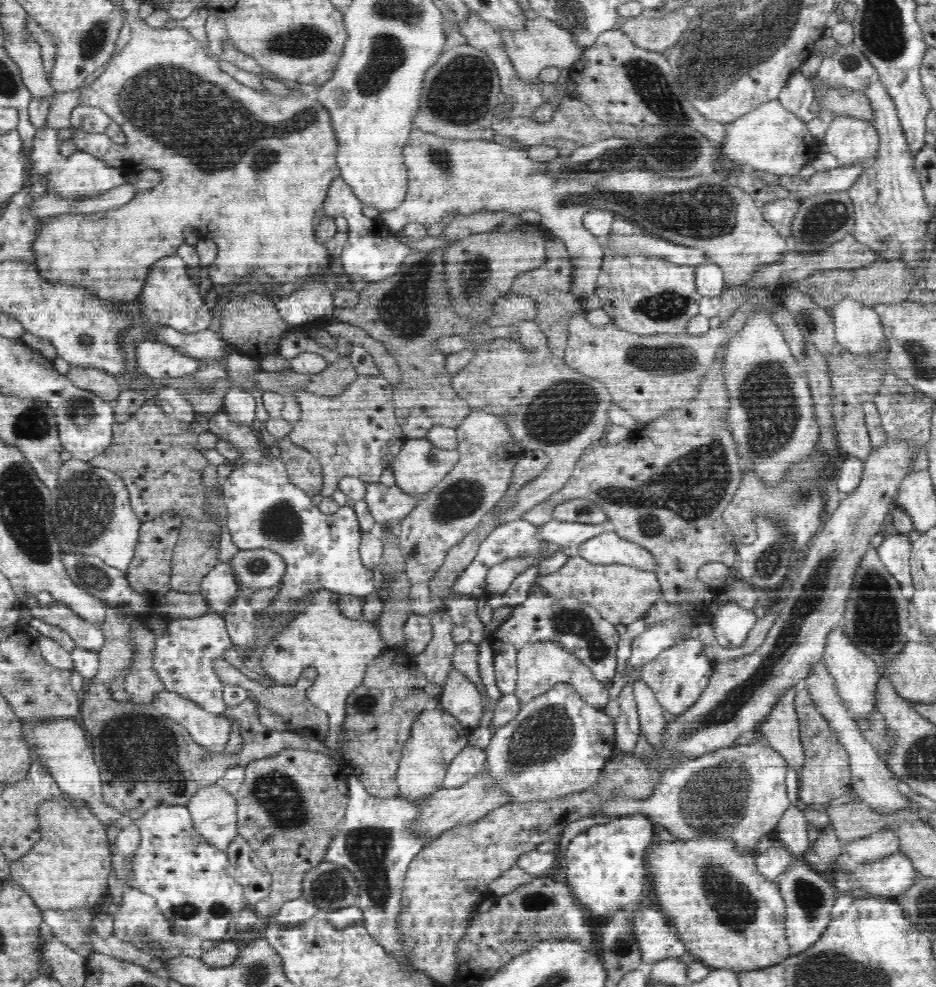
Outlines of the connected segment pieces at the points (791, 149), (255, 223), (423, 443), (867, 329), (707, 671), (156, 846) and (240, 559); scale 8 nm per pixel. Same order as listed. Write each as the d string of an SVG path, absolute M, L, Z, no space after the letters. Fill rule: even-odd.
M779 99L769 100L726 125L726 138L719 144L722 160L738 165L748 165L753 170L770 172L778 176L798 174L814 159L819 142L811 135L807 123L787 111Z
M146 24L136 25L127 44L109 61L102 71L93 77L92 83L79 86L80 96L78 102L80 105L100 107L110 116L113 122L121 126L122 132L126 135L126 144L116 144L105 133L84 132L80 129L75 131L70 141L74 143L75 150L88 152L96 156L96 158L106 161L107 165L125 172L144 169L158 170L160 171L160 182L154 188L136 194L130 202L120 206L120 208L87 215L61 214L54 217L44 217L41 232L33 240L31 248L35 252L37 270L47 282L60 282L60 284L69 284L69 286L85 286L87 290L96 291L97 298L115 300L115 302L133 302L143 292L152 266L155 266L155 263L162 258L176 255L180 246L183 246L184 229L187 226L196 228L200 232L202 239L213 240L218 246L217 258L214 263L208 266L210 280L216 285L224 285L224 282L232 285L232 282L238 282L240 276L254 272L254 270L262 270L262 272L274 276L276 282L282 282L282 284L286 284L290 280L292 282L297 282L298 280L314 281L319 276L325 275L324 272L329 268L332 257L327 252L325 245L317 241L312 230L312 224L314 224L314 217L319 214L323 206L323 201L327 197L334 178L340 177L341 174L336 162L338 141L336 141L336 132L334 127L332 127L332 117L330 117L328 109L323 107L318 99L308 98L300 90L292 90L292 96L288 96L288 98L280 98L276 94L262 94L261 90L234 80L231 74L226 74L226 72L220 70L216 60L209 56L202 44L194 39L184 27L168 28L164 26L152 28ZM182 76L186 80L188 80L188 76L194 76L196 80L192 80L194 84L182 84ZM270 130L274 130L276 136L270 136L268 134Z
M427 438L407 439L390 464L393 467L395 485L409 496L427 494L456 466L459 458L457 449L444 450L434 446Z
M843 298L829 310L833 316L835 341L846 347L848 351L854 352L854 354L875 355L881 343L887 343L879 316L872 307L860 304L856 300L852 300L852 298Z
M690 637L663 650L650 662L644 663L641 666L640 681L645 682L653 690L664 710L679 715L696 702L708 686L714 669L715 665L712 664L711 658L704 653L703 642Z
M156 807L132 825L140 829L140 846L130 860L133 874L128 886L154 898L176 932L221 941L235 915L250 907L242 886L229 876L226 851L218 850L195 831L186 807Z
M267 548L240 550L229 561L238 585L270 588L283 581L287 562Z

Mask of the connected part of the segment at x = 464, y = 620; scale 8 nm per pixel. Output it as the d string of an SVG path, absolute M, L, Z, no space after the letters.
M454 595L446 602L449 616L455 625L464 625L470 629L470 639L479 644L483 639L485 624L476 615L478 599L468 595Z

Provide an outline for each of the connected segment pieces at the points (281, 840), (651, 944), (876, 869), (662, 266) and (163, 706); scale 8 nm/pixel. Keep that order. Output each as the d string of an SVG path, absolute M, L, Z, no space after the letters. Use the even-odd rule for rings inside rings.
M282 750L267 758L249 762L245 778L236 792L238 832L244 837L258 858L273 876L268 898L252 907L256 916L270 919L289 900L302 897L304 874L325 860L326 850L332 842L336 826L345 818L348 806L348 774L342 774L338 762L328 755L310 750Z
M645 906L632 911L630 926L639 944L642 962L679 958L686 952L676 930L668 925L666 917L656 907Z
M899 851L884 856L880 860L874 862L866 862L866 864L851 865L849 872L837 868L837 875L834 881L836 889L836 898L839 896L850 896L852 894L857 898L859 895L864 897L884 897L895 898L900 894L910 890L914 886L914 882L918 876L915 876L915 868L911 864L911 860L907 856L903 856ZM851 872L851 873L850 873Z
M604 250L603 253L594 295L600 299L601 310L608 314L612 324L641 336L687 333L688 322L699 314L702 300L695 284L696 266L679 266L640 251L620 254Z
M166 690L156 692L152 704L162 714L184 726L191 738L207 751L225 752L232 732L232 722L226 716L208 712L192 699Z

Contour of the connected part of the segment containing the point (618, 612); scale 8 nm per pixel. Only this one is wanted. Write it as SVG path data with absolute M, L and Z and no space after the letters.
M572 556L553 573L540 574L531 584L532 589L543 590L551 598L576 598L594 607L604 620L612 624L628 625L644 619L652 605L663 598L663 592L655 571L645 571L623 564L594 564L580 556Z

